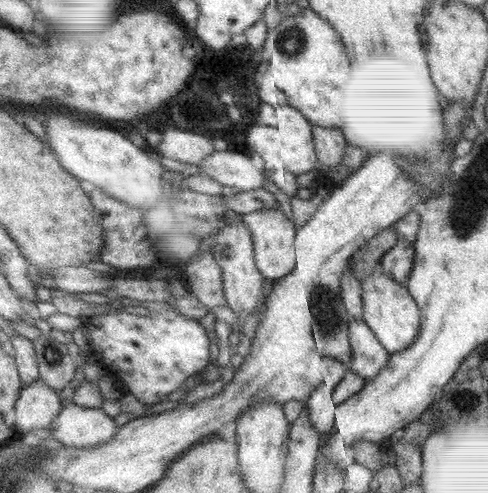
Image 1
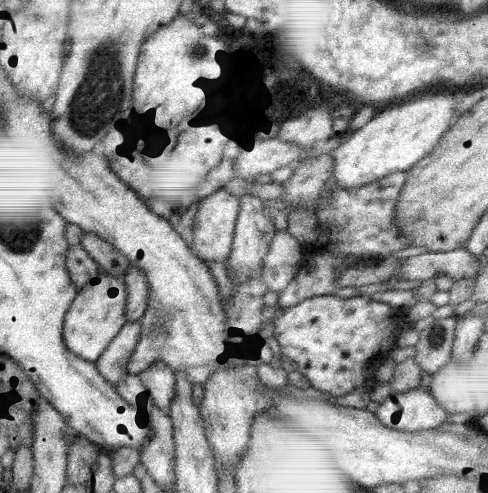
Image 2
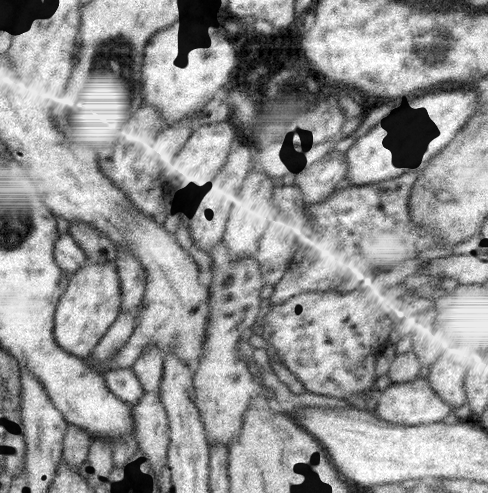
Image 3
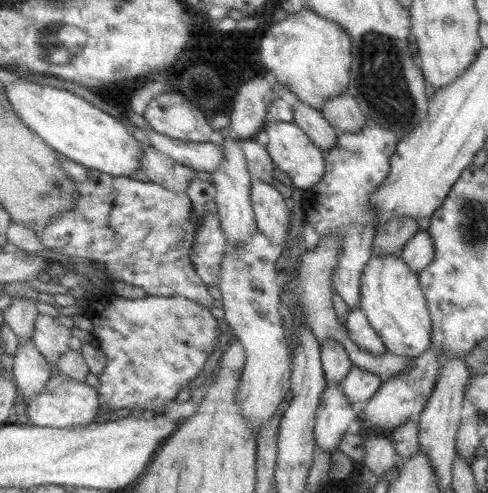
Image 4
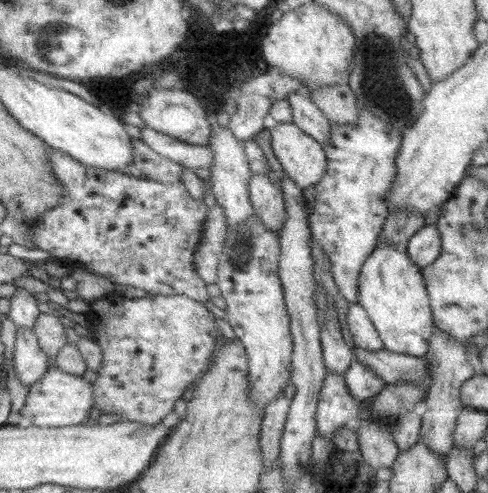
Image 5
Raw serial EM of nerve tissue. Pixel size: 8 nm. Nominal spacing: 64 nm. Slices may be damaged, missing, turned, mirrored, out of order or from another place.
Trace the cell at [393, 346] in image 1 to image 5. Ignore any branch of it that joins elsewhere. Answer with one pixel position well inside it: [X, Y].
[392, 288]

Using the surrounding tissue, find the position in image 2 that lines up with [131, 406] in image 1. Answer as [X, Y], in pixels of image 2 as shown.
[358, 394]

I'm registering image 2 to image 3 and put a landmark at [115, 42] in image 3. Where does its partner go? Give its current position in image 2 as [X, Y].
[109, 39]

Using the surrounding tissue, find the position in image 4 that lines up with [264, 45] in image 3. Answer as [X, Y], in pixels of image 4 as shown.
[229, 42]

